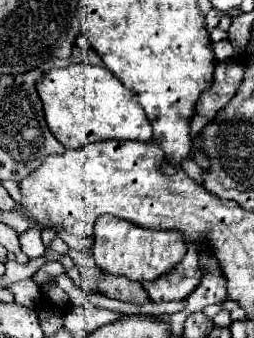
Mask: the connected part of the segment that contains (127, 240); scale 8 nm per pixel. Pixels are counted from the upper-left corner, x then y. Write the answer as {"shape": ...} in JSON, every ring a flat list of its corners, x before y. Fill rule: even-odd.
{"shape":[[100,215,96,219,92,253,96,265,106,273,116,273,134,281,154,281,184,259,186,241,178,231,142,229,130,221,122,221,112,215]]}

